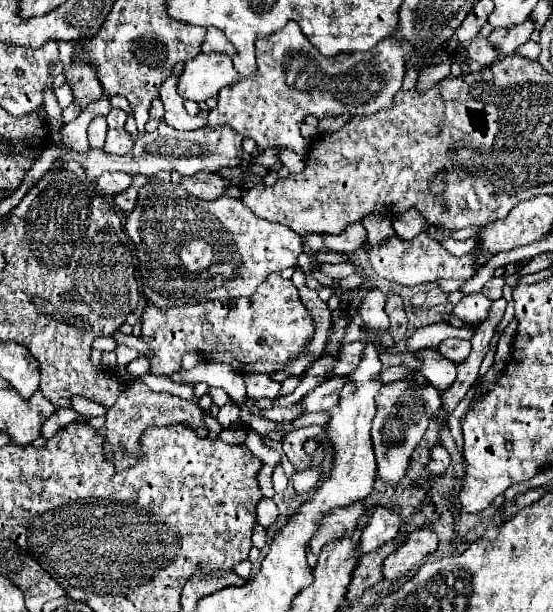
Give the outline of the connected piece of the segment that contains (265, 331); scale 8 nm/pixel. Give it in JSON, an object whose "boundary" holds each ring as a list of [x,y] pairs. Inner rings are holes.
{"boundary":[[[280,273],[268,275],[264,283],[256,289],[250,297],[240,297],[232,301],[208,301],[208,303],[196,303],[196,305],[178,305],[178,307],[158,307],[158,305],[146,305],[142,313],[142,339],[148,347],[152,347],[154,357],[150,357],[152,363],[152,375],[172,375],[180,369],[180,359],[186,353],[200,353],[206,361],[218,361],[232,365],[238,373],[274,373],[284,371],[288,365],[292,365],[302,353],[306,353],[306,347],[314,335],[314,321],[310,317],[310,311],[302,305],[298,297],[298,289],[290,279],[282,279]]]}

